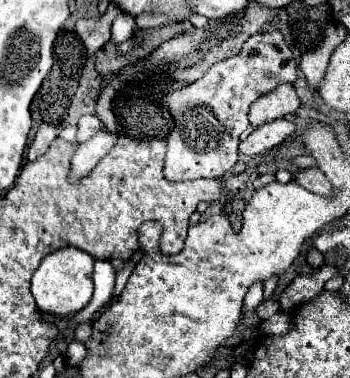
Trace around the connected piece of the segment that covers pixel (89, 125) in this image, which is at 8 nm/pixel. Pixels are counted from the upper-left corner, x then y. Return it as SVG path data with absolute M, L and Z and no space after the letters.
M84 115L78 123L78 141L88 141L102 129L102 121L96 115Z

